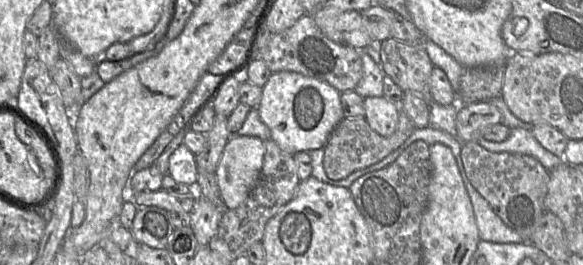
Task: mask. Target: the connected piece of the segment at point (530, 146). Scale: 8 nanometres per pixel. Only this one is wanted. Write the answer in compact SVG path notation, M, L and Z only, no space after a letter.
M513 128L505 141L494 142L483 140L478 144L490 152L508 152L531 156L541 163L544 168L551 171L564 162L563 157L558 157L546 150L533 136L530 130Z

